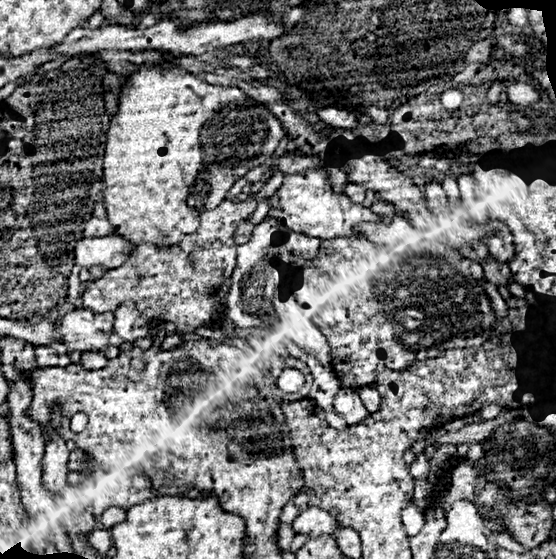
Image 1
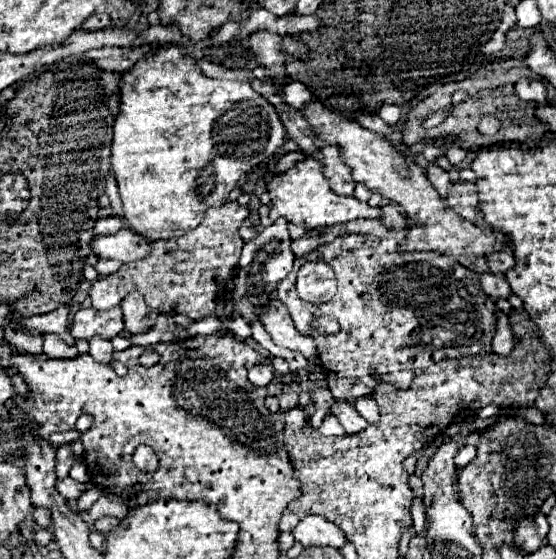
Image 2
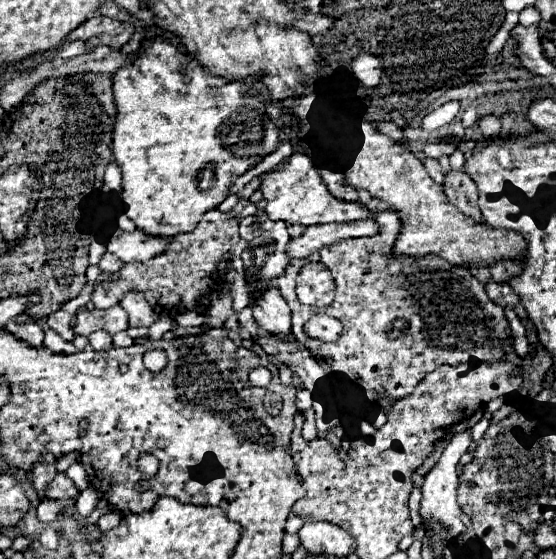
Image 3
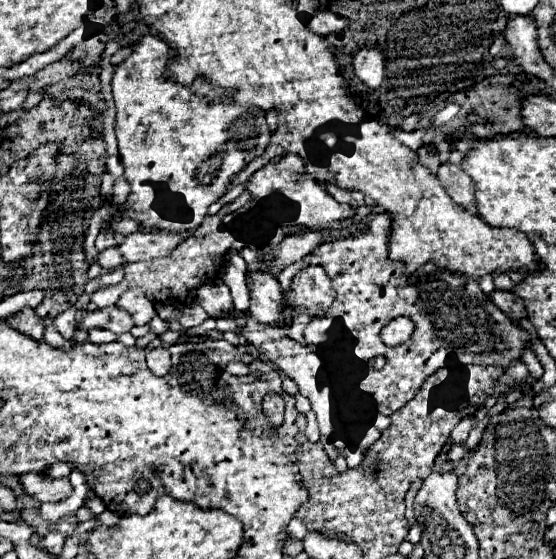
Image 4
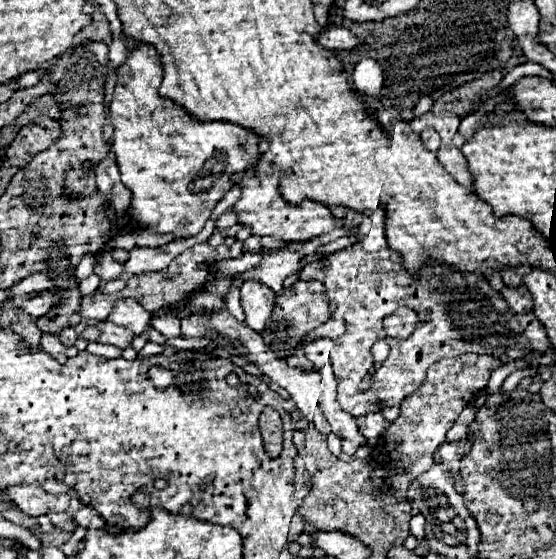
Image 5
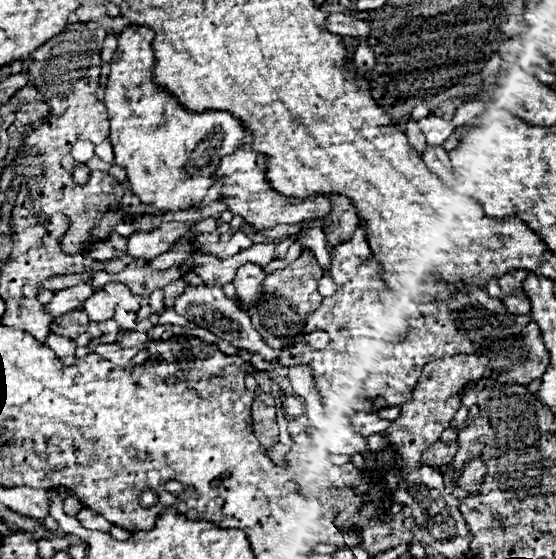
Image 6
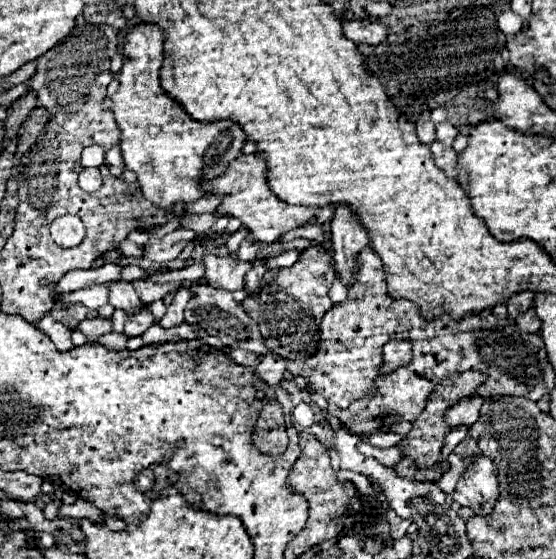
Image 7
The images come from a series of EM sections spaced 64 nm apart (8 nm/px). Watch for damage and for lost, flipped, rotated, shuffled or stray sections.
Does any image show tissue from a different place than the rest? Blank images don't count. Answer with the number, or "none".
none

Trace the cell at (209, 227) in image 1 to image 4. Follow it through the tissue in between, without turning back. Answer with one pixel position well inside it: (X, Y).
(200, 258)

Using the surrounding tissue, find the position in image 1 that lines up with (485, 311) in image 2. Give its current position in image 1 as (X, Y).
(492, 307)

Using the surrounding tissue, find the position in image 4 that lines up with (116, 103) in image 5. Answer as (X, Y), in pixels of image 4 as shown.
(119, 90)

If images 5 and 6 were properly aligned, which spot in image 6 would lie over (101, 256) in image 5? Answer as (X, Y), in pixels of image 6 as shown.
(95, 239)

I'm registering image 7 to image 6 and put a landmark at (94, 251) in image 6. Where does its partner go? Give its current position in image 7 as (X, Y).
(103, 255)

